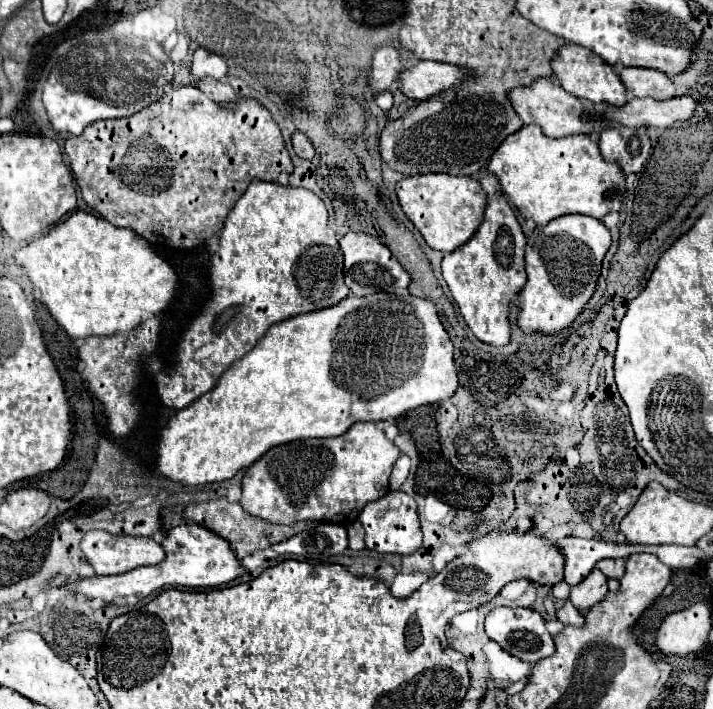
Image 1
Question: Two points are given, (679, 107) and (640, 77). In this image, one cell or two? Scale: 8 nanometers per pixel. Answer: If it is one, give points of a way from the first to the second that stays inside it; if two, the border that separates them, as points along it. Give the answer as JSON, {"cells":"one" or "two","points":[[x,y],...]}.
{"cells":"two","points":[[635,98],[649,97],[653,98],[653,100],[663,101],[677,97]]}

